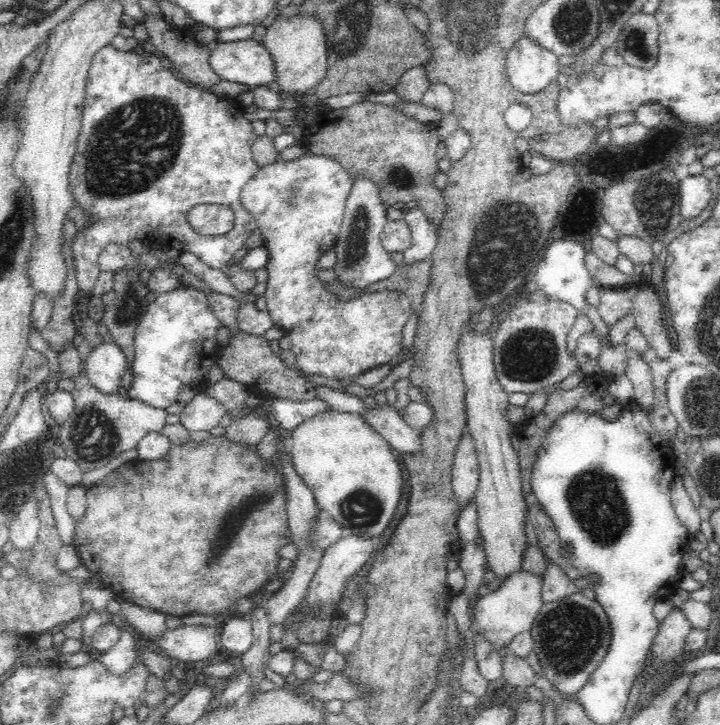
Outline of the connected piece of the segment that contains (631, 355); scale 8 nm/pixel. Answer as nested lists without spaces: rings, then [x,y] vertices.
[[[628,349],[628,369],[625,371],[626,376],[632,380],[635,390],[635,400],[640,408],[648,415],[650,408],[654,406],[654,391],[650,365],[642,357],[642,353],[634,349]]]

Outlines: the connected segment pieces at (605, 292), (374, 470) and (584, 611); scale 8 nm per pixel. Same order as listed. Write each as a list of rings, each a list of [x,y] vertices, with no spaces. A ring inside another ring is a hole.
[[[636,286],[599,287],[599,291],[598,313],[606,326],[612,328],[622,317],[631,313],[637,294]]]
[[[330,409],[301,422],[288,440],[296,472],[330,519],[350,534],[374,540],[386,530],[402,496],[402,466],[388,441],[364,417]]]
[[[582,592],[571,594],[556,602],[543,603],[530,631],[534,637],[534,651],[539,658],[544,676],[558,692],[567,695],[576,694],[582,685],[586,684],[589,676],[598,668],[609,651],[613,635],[609,616],[603,611],[598,601],[588,599]]]

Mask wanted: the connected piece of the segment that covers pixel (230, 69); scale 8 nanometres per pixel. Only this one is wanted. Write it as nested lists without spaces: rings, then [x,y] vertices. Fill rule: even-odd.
[[[253,39],[217,42],[211,50],[209,63],[221,79],[250,87],[266,86],[275,77],[269,49]]]

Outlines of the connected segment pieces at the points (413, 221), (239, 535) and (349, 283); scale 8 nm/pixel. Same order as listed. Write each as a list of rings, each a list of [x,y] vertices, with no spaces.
[[[422,209],[406,210],[404,221],[409,226],[412,236],[411,246],[403,253],[404,260],[400,266],[408,266],[420,260],[431,260],[434,244],[437,244],[438,228]]]
[[[225,435],[209,436],[200,443],[188,440],[184,444],[170,444],[170,449],[158,460],[130,460],[114,469],[98,484],[88,487],[87,510],[84,517],[77,521],[73,545],[77,550],[81,564],[88,568],[104,587],[110,588],[118,598],[132,604],[158,610],[165,615],[183,617],[191,614],[219,616],[230,609],[238,598],[252,594],[256,589],[267,584],[277,575],[277,562],[280,560],[279,550],[290,544],[288,512],[286,509],[285,476],[274,466],[269,458],[262,458],[253,444],[238,444]]]
[[[354,175],[353,187],[345,202],[343,220],[337,244],[333,247],[337,255],[337,264],[333,267],[339,284],[347,288],[368,288],[378,280],[384,280],[397,272],[397,264],[391,260],[390,254],[383,250],[382,232],[389,222],[388,204],[380,197],[378,185],[374,181],[360,175]]]

